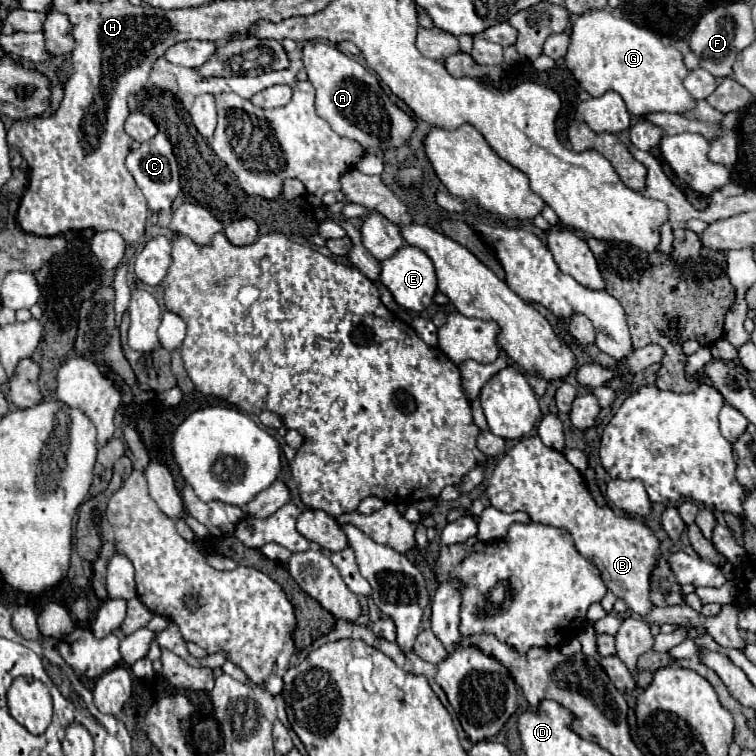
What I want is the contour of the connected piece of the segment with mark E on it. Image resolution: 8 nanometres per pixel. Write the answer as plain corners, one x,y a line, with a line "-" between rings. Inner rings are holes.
404,244
398,248
390,258
380,260
380,280
382,284
392,292
394,300
414,312
424,312
436,294
436,274
434,274
434,264
432,260
416,246

